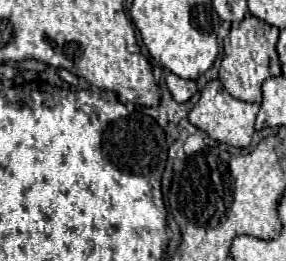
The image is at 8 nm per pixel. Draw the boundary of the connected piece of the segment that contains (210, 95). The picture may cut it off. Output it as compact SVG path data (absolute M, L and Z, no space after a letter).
M211 80L205 84L205 88L201 90L199 102L189 112L189 122L193 126L197 126L199 130L207 132L209 138L213 138L217 142L225 142L235 148L247 148L251 144L251 136L255 132L253 124L255 124L257 112L259 112L259 104L237 100L229 92L225 92L225 88L219 80Z

